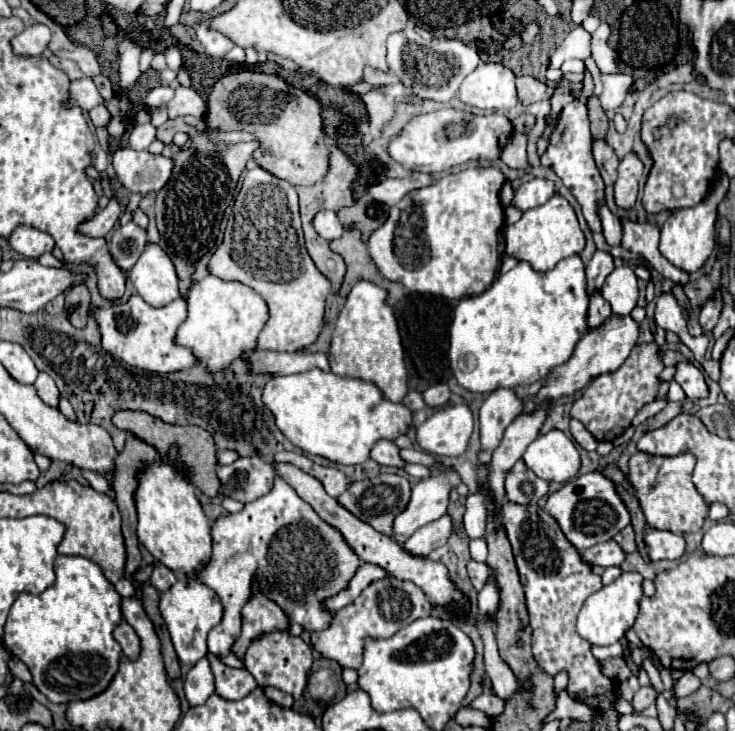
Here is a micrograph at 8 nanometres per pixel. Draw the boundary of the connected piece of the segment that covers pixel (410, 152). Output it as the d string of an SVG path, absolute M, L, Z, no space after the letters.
M443 108L431 114L411 118L399 134L387 144L387 154L407 170L415 172L441 172L469 160L497 160L503 146L509 142L513 126L503 114L475 116L463 110Z

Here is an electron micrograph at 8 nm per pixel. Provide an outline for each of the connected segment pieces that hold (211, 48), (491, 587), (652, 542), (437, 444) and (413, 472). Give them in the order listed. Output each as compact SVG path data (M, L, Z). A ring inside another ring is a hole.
M201 22L201 24L199 24L199 30L197 30L197 26L195 26L195 32L197 32L197 38L199 38L201 46L205 48L205 54L207 54L207 56L225 58L225 54L235 46L227 36L223 36L221 32L211 30L207 22Z
M489 576L489 582L479 592L477 600L479 600L477 602L479 614L495 614L495 610L499 608L499 590L497 590L497 584L495 584L493 576Z
M645 530L643 542L649 550L651 560L677 560L685 552L685 538L681 534L673 532L661 532L661 530Z
M445 406L435 410L431 418L427 418L419 428L417 428L417 444L433 456L461 456L467 448L469 436L473 432L473 414L469 406Z
M403 464L403 470L409 474L409 476L415 476L415 478L429 478L429 468L427 466L421 466L421 464Z

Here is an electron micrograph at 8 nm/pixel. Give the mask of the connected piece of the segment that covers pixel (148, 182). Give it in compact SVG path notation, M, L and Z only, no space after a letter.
M121 148L113 154L113 166L129 192L159 192L171 176L173 160L165 156L153 156L147 150L135 152Z

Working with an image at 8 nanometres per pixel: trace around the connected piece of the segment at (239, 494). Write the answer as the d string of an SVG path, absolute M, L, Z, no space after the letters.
M251 456L237 458L229 466L219 466L217 476L221 480L221 492L225 496L247 504L271 490L275 470L259 456Z

